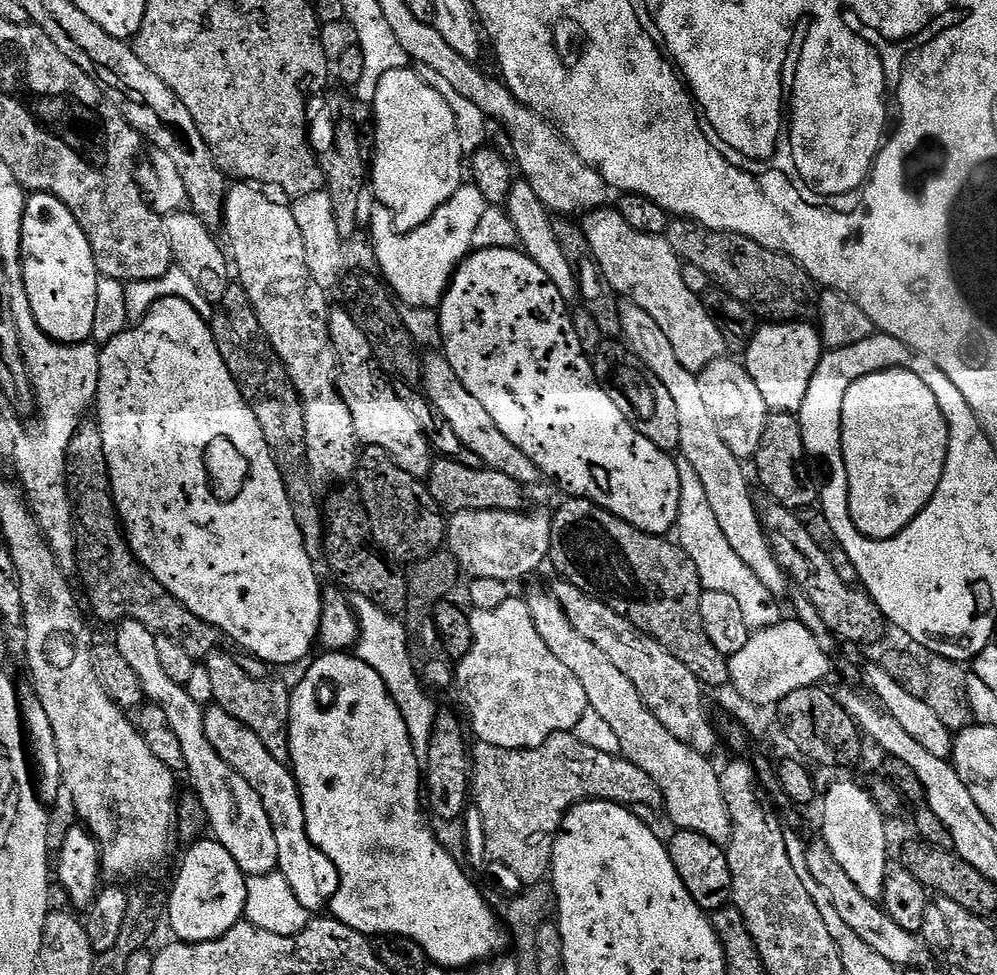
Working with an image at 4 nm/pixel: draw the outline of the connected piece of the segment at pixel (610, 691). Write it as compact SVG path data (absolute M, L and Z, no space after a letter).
M549 591L527 593L528 608L532 611L534 626L538 634L542 634L542 642L550 646L554 658L562 662L562 666L570 666L574 678L582 682L582 690L588 695L588 706L598 712L603 719L618 734L621 739L621 753L625 760L634 762L658 786L658 790L664 796L664 810L668 812L674 828L679 831L700 833L720 847L727 847L732 840L732 823L729 810L725 805L722 786L720 785L719 771L714 767L707 755L703 752L695 752L690 746L678 742L658 718L642 702L634 682L594 646L594 642L586 642L574 626L570 626L570 618L558 606L558 602L552 599Z

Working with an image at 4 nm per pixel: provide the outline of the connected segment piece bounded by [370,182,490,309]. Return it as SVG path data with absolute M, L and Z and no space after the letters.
M472 182L461 184L459 190L433 214L425 224L418 226L412 232L398 232L392 222L390 210L383 206L376 206L373 210L372 223L370 225L370 235L377 255L379 275L384 284L394 293L395 299L401 305L408 305L414 308L433 308L439 305L448 288L448 282L452 279L456 268L473 251L472 241L474 230L478 227L478 222L482 219L483 212L490 207L482 196L482 191Z

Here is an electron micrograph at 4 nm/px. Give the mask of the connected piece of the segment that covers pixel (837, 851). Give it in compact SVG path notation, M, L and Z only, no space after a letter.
M836 782L824 796L824 833L822 839L828 844L830 853L834 859L846 870L847 877L858 886L858 890L866 898L880 902L882 901L882 886L886 882L886 870L890 863L888 857L888 828L884 825L886 816L877 806L872 794L866 789L860 788L852 782Z

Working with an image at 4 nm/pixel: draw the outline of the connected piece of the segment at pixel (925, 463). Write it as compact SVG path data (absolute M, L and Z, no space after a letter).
M884 368L880 372L866 374L858 378L858 382L850 386L850 390L846 390L846 399L842 402L840 433L842 434L842 458L846 462L850 518L854 526L863 536L869 536L872 540L889 540L891 536L897 536L906 525L914 522L914 518L918 518L918 514L928 505L930 498L934 498L934 490L938 490L938 482L942 482L942 474L948 457L948 427L946 418L942 418L942 410L938 407L938 398L934 398L933 392L926 387L926 382L922 382L922 378L918 378L918 374L905 368Z

